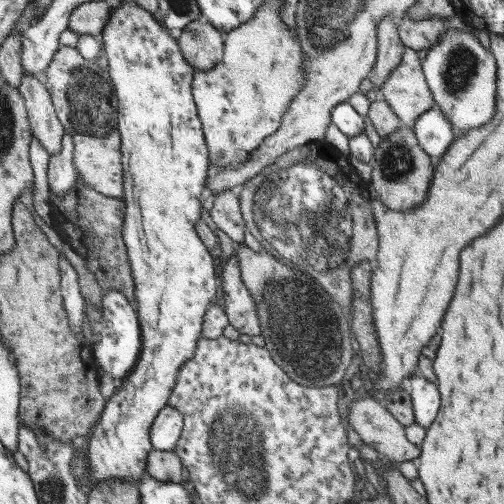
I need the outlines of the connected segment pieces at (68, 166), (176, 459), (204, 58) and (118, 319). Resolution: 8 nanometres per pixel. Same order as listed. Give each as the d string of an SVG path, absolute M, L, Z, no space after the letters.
M68 133L63 136L63 150L61 154L50 156L51 164L49 166L50 188L59 194L61 198L75 188L77 184L78 171L76 170L74 137Z
M153 449L149 454L149 477L166 483L182 483L185 465L177 451L161 451Z
M206 19L195 20L179 38L179 46L195 71L209 72L223 62L226 34L210 23Z
M110 290L102 300L103 320L99 322L99 333L101 339L97 344L93 344L94 357L102 371L107 371L113 375L113 380L117 385L123 382L125 377L132 372L138 362L141 347L143 347L143 334L141 334L141 322L139 314L134 304L128 297L119 290Z

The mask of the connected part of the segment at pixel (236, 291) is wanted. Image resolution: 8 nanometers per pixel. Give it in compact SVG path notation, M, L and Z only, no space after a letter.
M238 249L227 259L222 274L222 286L224 290L224 300L226 313L228 314L230 325L239 333L249 336L261 335L261 318L258 315L257 302L252 293L243 282L243 275L238 260Z

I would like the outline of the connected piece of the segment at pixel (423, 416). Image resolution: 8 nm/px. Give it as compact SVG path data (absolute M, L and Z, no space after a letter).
M415 373L405 380L403 388L410 396L414 422L426 429L433 422L439 408L439 391L435 383Z

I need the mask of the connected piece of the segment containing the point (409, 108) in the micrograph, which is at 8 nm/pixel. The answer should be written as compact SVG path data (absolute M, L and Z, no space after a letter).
M404 47L397 66L389 72L389 76L381 84L378 94L389 105L393 113L395 113L401 126L405 126L408 129L413 128L415 119L421 113L435 106L433 97L431 97L431 91L427 88L417 53L407 47Z

